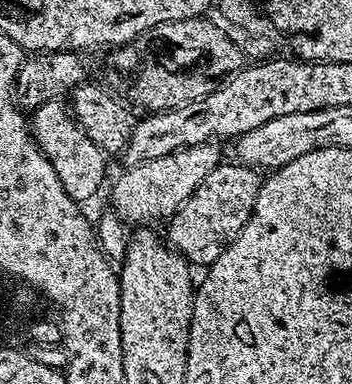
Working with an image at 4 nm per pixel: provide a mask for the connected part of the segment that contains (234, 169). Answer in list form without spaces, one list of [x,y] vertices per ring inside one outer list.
[[[239,161],[221,162],[198,185],[192,196],[171,216],[166,239],[189,262],[210,265],[242,233],[248,224],[260,192],[262,175],[257,168],[245,167]]]

